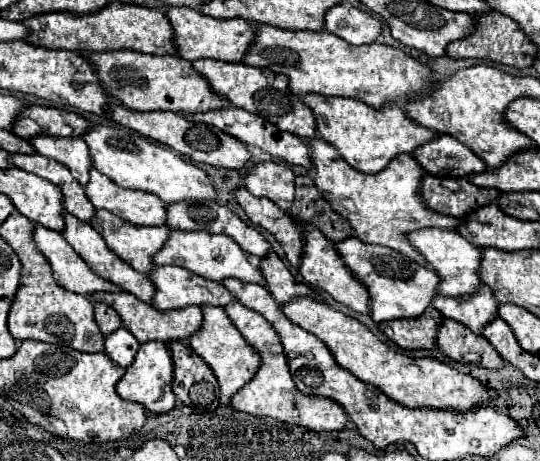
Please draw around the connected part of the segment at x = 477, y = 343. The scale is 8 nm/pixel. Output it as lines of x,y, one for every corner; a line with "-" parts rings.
442,318
440,322
436,346
456,362
470,362
484,368
500,368
504,364
502,356
488,340
484,340
484,336
474,334
468,326
450,318

